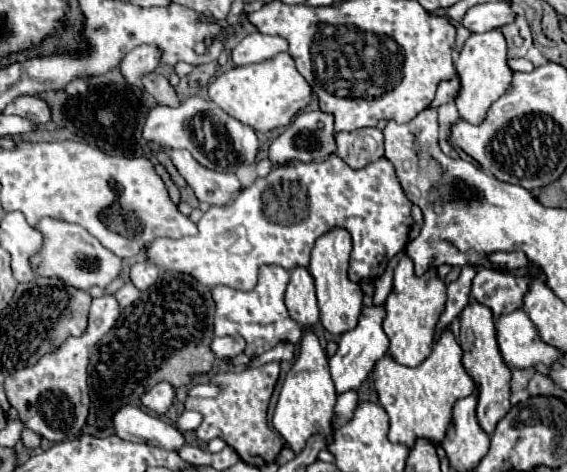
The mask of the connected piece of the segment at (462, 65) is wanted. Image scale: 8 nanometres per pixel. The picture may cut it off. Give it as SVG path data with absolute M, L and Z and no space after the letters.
M498 29L486 31L486 33L474 33L462 47L458 61L456 61L456 71L460 77L460 91L454 97L454 103L458 107L460 119L480 125L484 121L484 115L488 113L490 105L508 91L510 81L514 71L508 67L508 57L506 57L506 41Z

